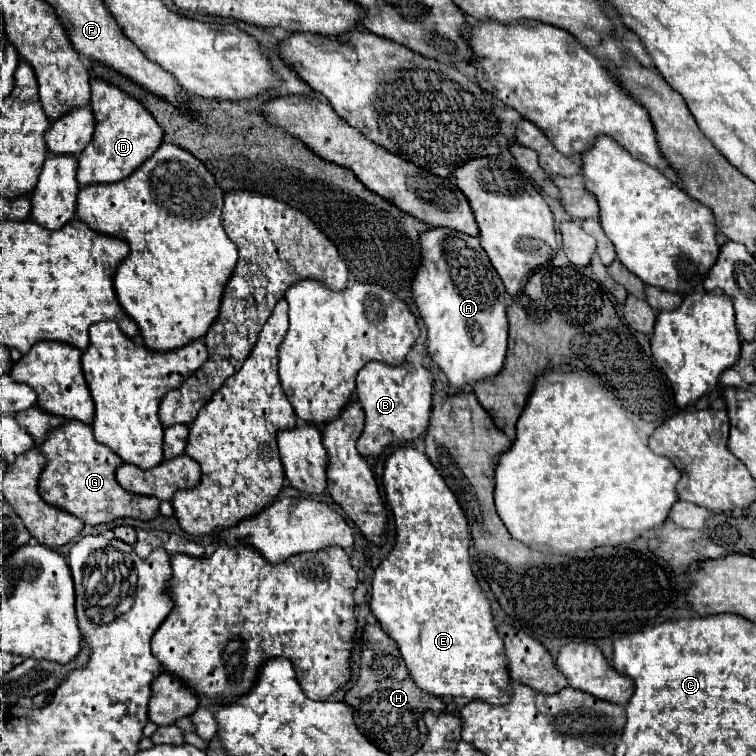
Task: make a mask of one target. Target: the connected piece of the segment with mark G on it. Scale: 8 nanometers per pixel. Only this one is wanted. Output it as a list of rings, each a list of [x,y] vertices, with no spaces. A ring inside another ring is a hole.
[[[67,420],[63,426],[49,430],[39,452],[45,456],[47,464],[39,476],[39,494],[47,504],[63,508],[65,512],[81,518],[85,524],[103,524],[115,518],[139,518],[153,520],[159,510],[159,500],[131,494],[123,490],[115,480],[115,468],[123,460],[107,446],[95,442],[89,424],[79,420]]]

